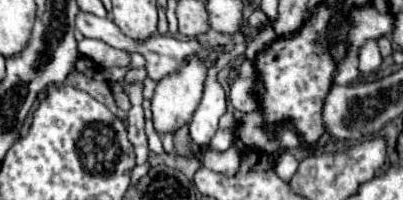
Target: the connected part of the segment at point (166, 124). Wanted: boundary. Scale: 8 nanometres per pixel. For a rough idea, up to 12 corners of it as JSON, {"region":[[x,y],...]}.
{"region":[[189,57],[151,99],[153,127],[175,133],[203,95],[205,65]]}

